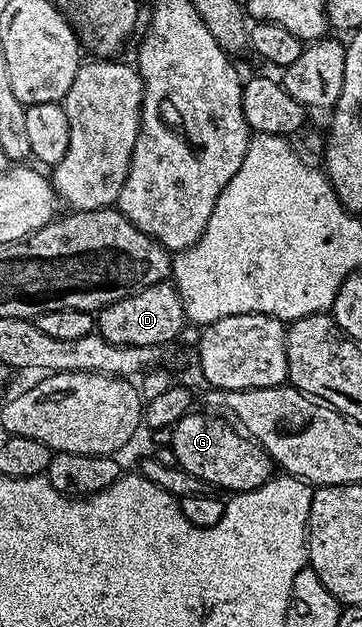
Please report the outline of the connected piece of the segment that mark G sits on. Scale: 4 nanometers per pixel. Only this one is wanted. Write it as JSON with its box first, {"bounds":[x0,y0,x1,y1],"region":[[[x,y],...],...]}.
{"bounds":[172,412,275,492],"region":[[[209,412],[204,413],[185,414],[173,426],[172,448],[180,469],[191,472],[191,476],[201,479],[202,483],[209,485],[210,482],[213,486],[222,486],[228,492],[254,490],[274,477],[275,463],[262,446],[242,436],[236,429],[228,430],[220,417]]]}

